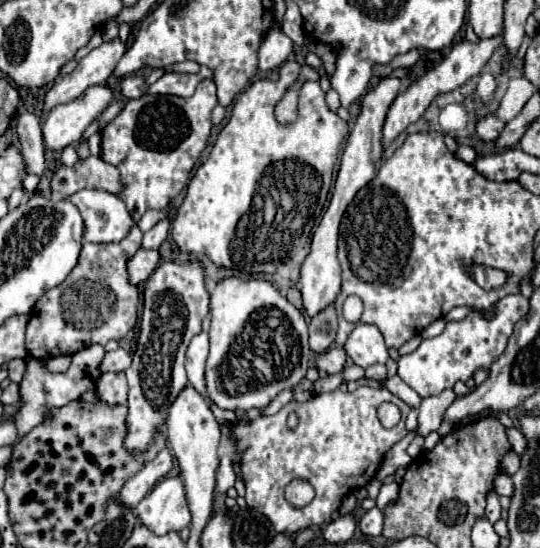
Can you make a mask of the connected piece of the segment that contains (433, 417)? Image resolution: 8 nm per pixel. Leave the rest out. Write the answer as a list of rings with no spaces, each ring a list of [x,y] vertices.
[[[445,389],[441,395],[427,397],[423,399],[419,407],[417,433],[426,436],[433,431],[437,431],[442,424],[445,409],[457,399],[453,389]]]

